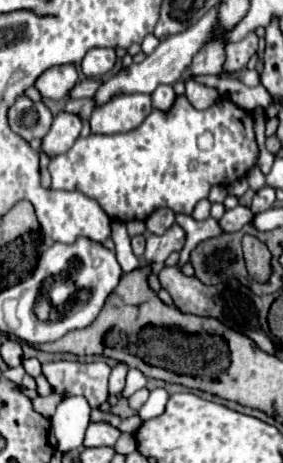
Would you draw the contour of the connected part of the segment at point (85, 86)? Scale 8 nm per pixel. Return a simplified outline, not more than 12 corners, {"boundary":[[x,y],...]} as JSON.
{"boundary":[[83,80],[71,90],[71,98],[87,98],[103,80]]}

